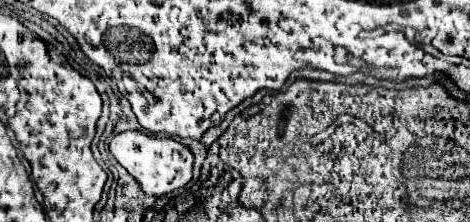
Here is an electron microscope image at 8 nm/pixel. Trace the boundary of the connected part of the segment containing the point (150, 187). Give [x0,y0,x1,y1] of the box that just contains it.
[111,131,193,195]

